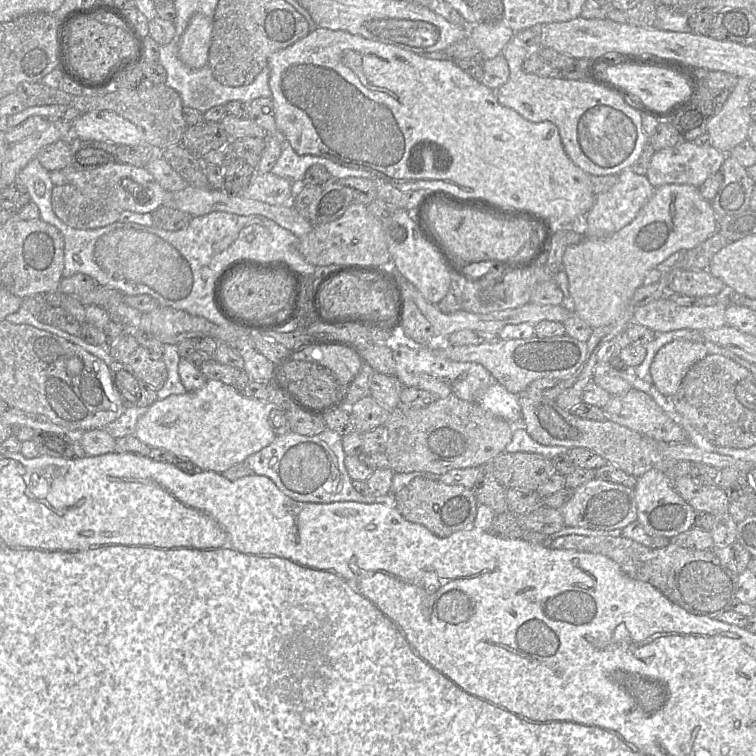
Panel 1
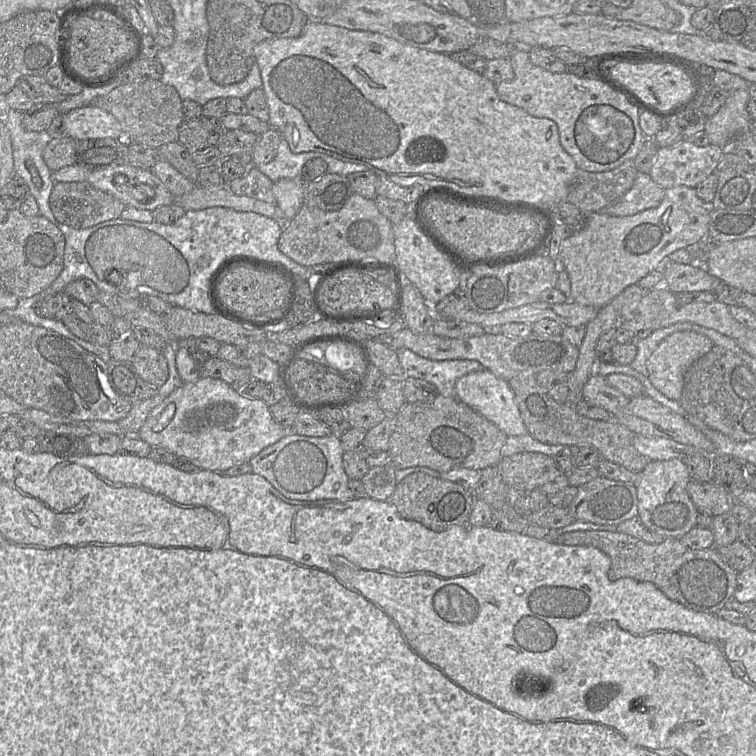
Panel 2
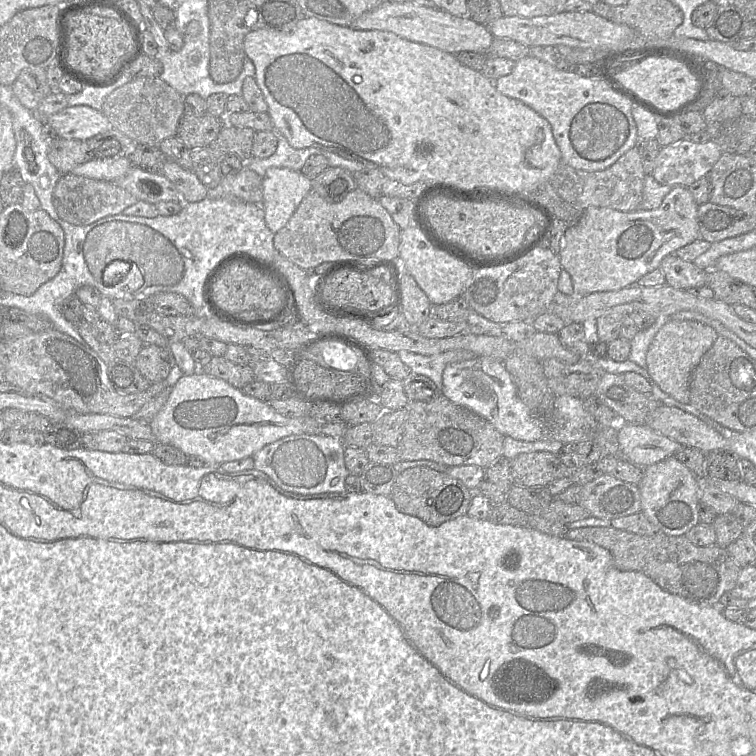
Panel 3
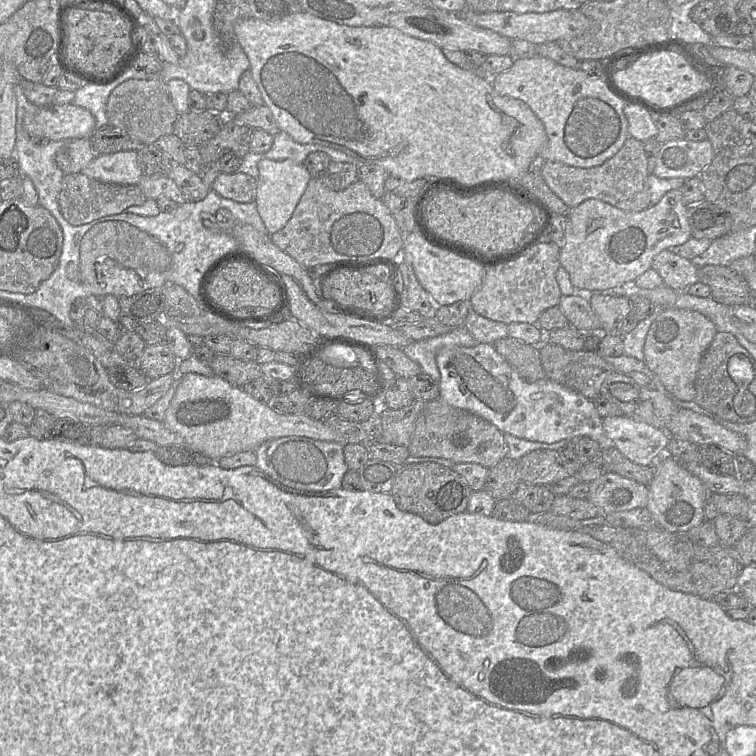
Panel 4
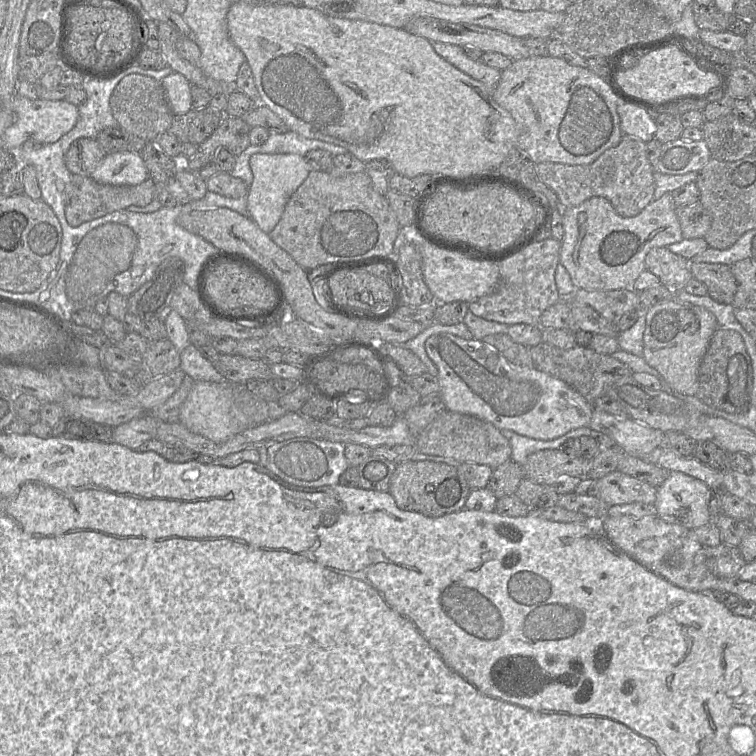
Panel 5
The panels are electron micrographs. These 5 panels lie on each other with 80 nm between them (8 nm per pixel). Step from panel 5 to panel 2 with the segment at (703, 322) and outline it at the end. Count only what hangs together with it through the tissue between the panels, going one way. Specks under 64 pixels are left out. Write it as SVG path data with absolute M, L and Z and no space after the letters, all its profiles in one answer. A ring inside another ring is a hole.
M681 331L669 335L658 345L647 361L649 380L663 395L678 401L682 395L687 370L713 346L713 342L707 336L695 331Z

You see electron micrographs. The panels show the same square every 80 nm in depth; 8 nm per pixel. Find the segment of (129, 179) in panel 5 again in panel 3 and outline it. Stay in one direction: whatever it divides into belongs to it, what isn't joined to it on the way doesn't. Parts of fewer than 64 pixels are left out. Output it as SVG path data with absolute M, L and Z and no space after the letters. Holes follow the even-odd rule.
M128 157L97 159L75 167L71 174L94 180L116 181L125 176L132 166Z

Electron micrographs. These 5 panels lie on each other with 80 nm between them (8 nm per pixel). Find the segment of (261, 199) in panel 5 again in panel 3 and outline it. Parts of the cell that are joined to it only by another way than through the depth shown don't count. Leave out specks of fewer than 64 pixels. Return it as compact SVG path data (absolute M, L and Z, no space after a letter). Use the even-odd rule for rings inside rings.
M272 167L262 177L262 207L267 227L277 233L311 190L311 180L300 171Z

